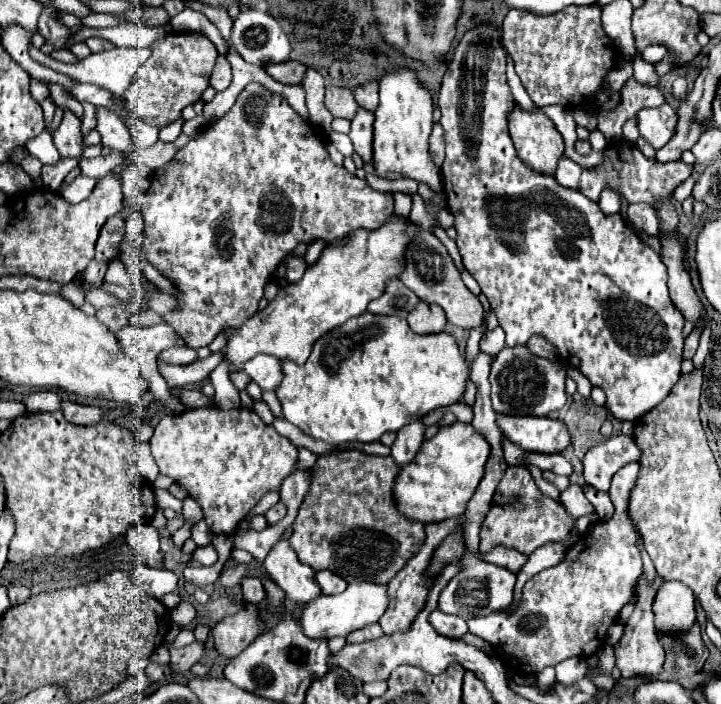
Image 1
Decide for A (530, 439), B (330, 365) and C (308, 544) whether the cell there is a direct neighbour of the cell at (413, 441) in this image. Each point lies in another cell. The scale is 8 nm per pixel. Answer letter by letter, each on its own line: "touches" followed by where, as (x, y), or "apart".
A: apart
B: touches (408, 423)
C: touches (395, 461)

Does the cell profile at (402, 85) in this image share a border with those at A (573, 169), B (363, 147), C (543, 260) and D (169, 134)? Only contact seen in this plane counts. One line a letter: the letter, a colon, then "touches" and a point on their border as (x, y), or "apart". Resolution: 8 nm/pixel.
A: apart
B: touches (373, 137)
C: touches (441, 177)
D: apart

